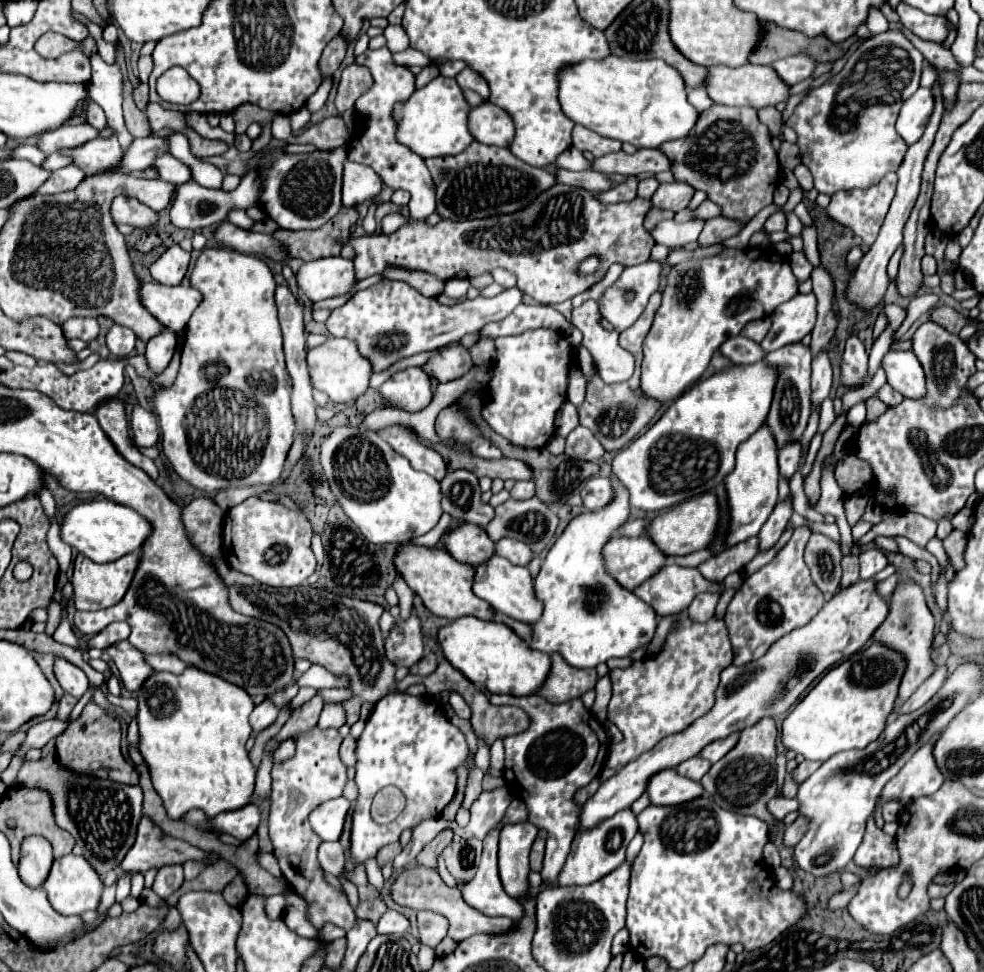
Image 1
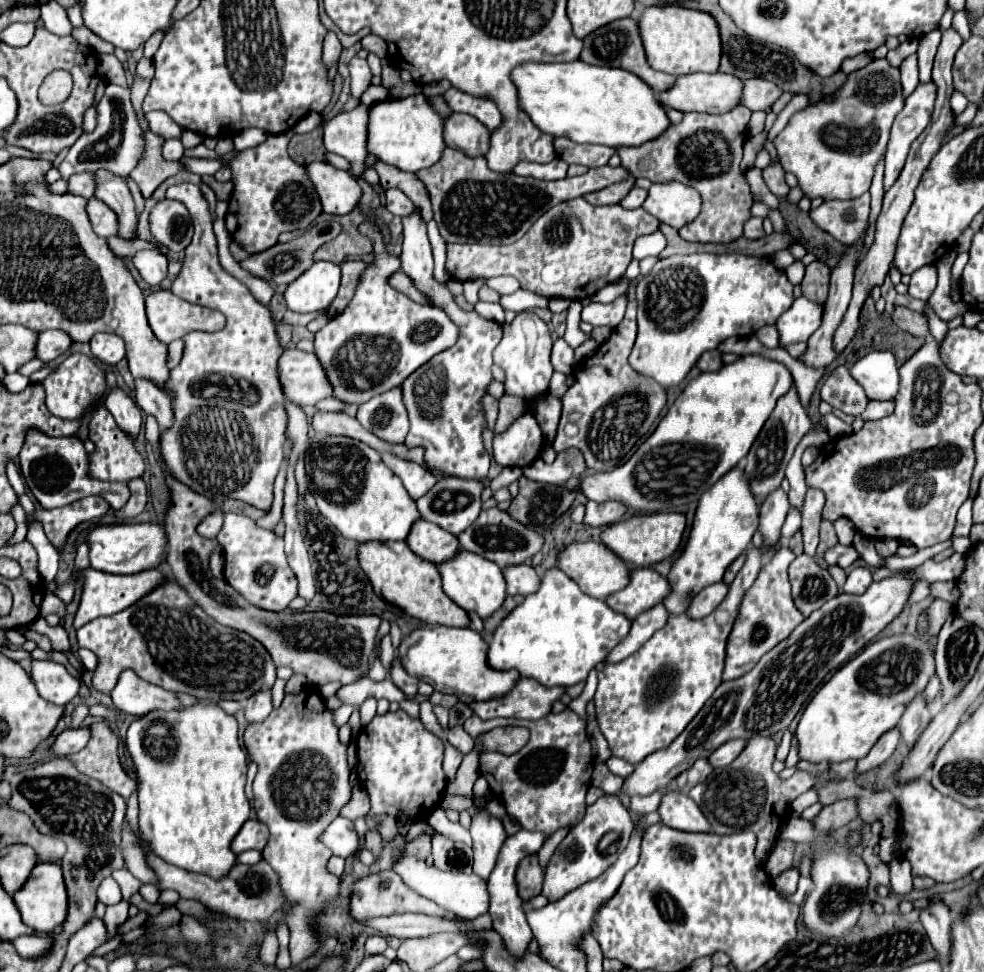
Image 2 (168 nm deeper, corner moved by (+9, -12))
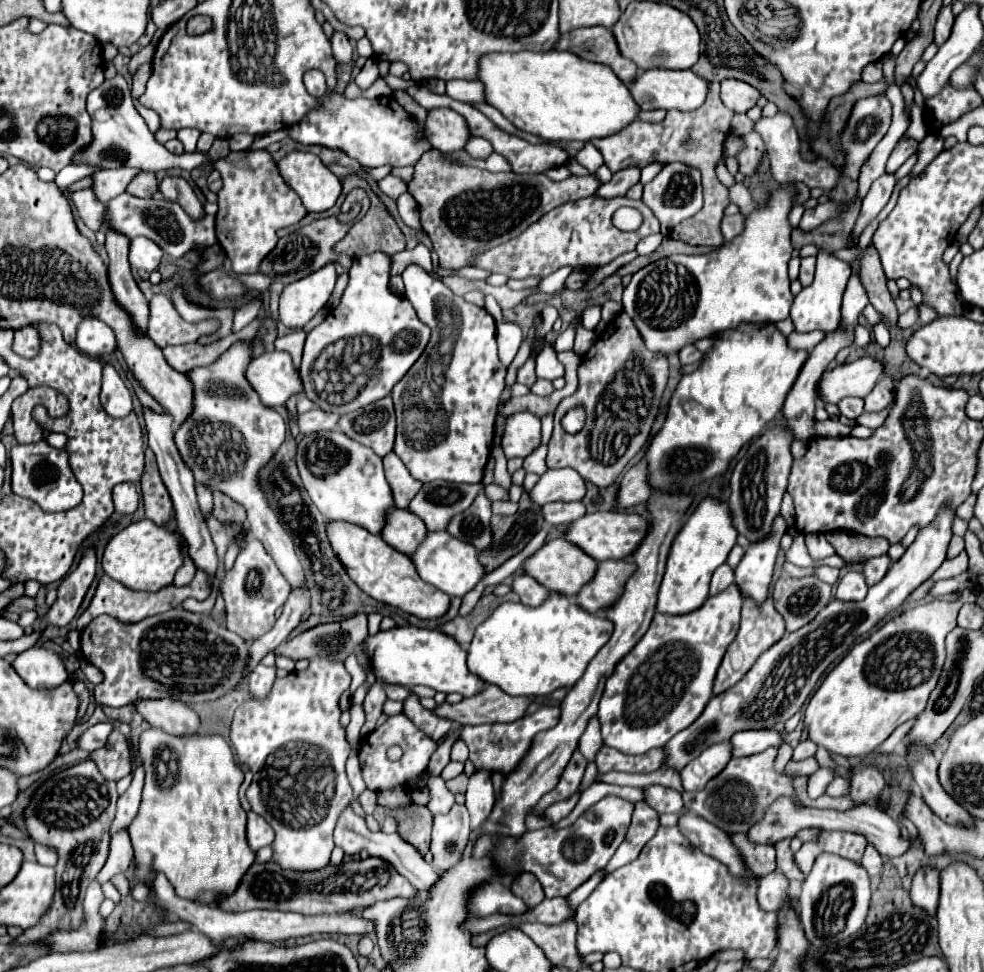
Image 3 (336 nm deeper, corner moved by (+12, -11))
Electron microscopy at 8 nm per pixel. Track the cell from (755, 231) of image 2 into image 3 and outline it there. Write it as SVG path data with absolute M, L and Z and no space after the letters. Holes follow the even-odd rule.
M743 213L725 217L721 223L721 231L723 231L725 241L733 241L737 235L741 235L743 229L745 229L745 215Z

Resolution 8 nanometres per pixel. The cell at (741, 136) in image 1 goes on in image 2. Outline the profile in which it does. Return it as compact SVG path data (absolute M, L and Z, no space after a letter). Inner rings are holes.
M734 106L718 116L688 112L680 124L666 128L658 138L644 142L638 148L620 146L616 152L620 156L620 166L634 178L648 178L652 182L680 180L700 192L704 200L702 212L692 224L680 228L684 240L728 244L742 236L744 220L750 218L750 206L754 202L744 172L740 170L748 122L750 110L744 106Z

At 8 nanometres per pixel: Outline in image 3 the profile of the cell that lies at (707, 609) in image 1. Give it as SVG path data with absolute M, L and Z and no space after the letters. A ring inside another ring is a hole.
M725 563L725 565L721 565L721 567L713 573L711 587L709 587L709 595L721 593L721 591L727 589L731 583L733 583L733 571L731 571L731 567Z

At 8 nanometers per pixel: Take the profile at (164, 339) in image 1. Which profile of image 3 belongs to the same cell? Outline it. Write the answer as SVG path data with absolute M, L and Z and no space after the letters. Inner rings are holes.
M143 411L145 417L145 427L147 427L147 439L149 439L149 447L153 449L155 457L157 457L157 465L161 471L161 479L165 483L165 487L169 489L169 495L173 499L173 507L175 507L175 517L181 529L181 535L185 537L187 545L189 545L189 555L193 559L193 563L203 569L209 575L215 575L217 569L217 555L215 555L215 545L213 539L209 535L209 529L203 521L203 515L199 511L197 499L195 499L195 481L193 481L193 473L189 471L189 467L183 463L175 443L173 443L173 417L169 413L165 415L157 415L157 411Z

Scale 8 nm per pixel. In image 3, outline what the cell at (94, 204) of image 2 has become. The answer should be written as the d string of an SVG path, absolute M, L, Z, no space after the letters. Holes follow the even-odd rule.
M83 189L83 191L75 191L71 195L71 201L77 209L77 215L83 219L83 223L93 229L99 231L101 229L101 219L105 217L105 205L93 195L91 189Z

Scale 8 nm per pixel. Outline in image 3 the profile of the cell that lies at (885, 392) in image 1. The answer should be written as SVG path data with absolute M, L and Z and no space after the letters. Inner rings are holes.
M885 375L883 379L879 379L875 389L865 397L865 411L867 413L883 411L893 403L893 397L895 397L895 379Z

